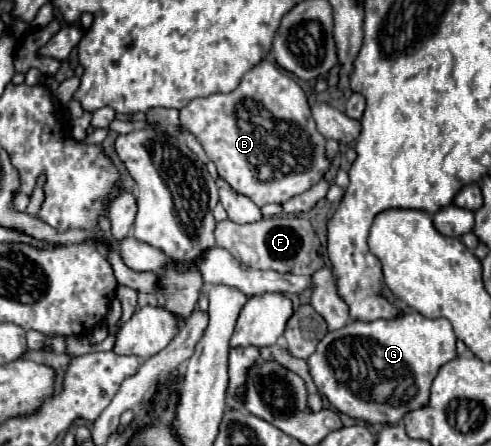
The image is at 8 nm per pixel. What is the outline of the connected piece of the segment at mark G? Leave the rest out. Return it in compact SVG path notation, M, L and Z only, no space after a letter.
M413 311L399 319L375 319L371 323L351 321L337 331L329 331L307 363L319 393L325 395L339 413L371 425L399 423L407 411L417 411L427 405L427 395L431 393L431 383L439 373L439 367L457 357L455 341L457 337L447 319L427 319Z

